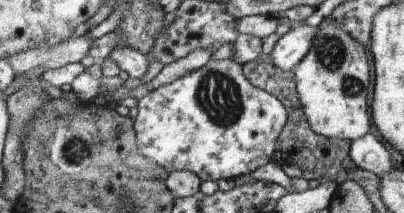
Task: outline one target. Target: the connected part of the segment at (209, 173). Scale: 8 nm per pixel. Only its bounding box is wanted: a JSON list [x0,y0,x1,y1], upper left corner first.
[135,59,289,180]

